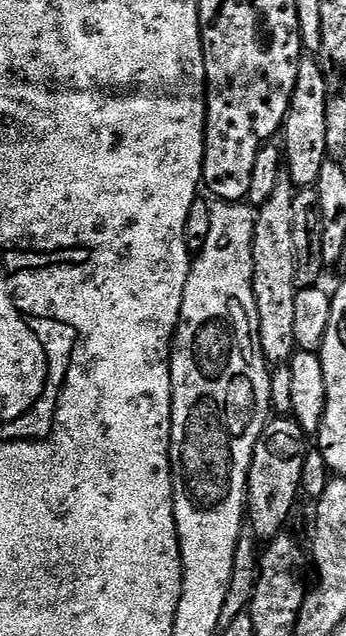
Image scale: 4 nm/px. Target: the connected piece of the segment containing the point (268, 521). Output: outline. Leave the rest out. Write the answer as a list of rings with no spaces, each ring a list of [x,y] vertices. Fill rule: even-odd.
[[[284,417],[265,424],[248,468],[246,525],[252,528],[254,536],[263,539],[276,537],[285,528],[284,524],[292,513],[292,504],[296,501],[296,492],[300,489],[300,476],[304,473],[305,438],[296,422]]]

